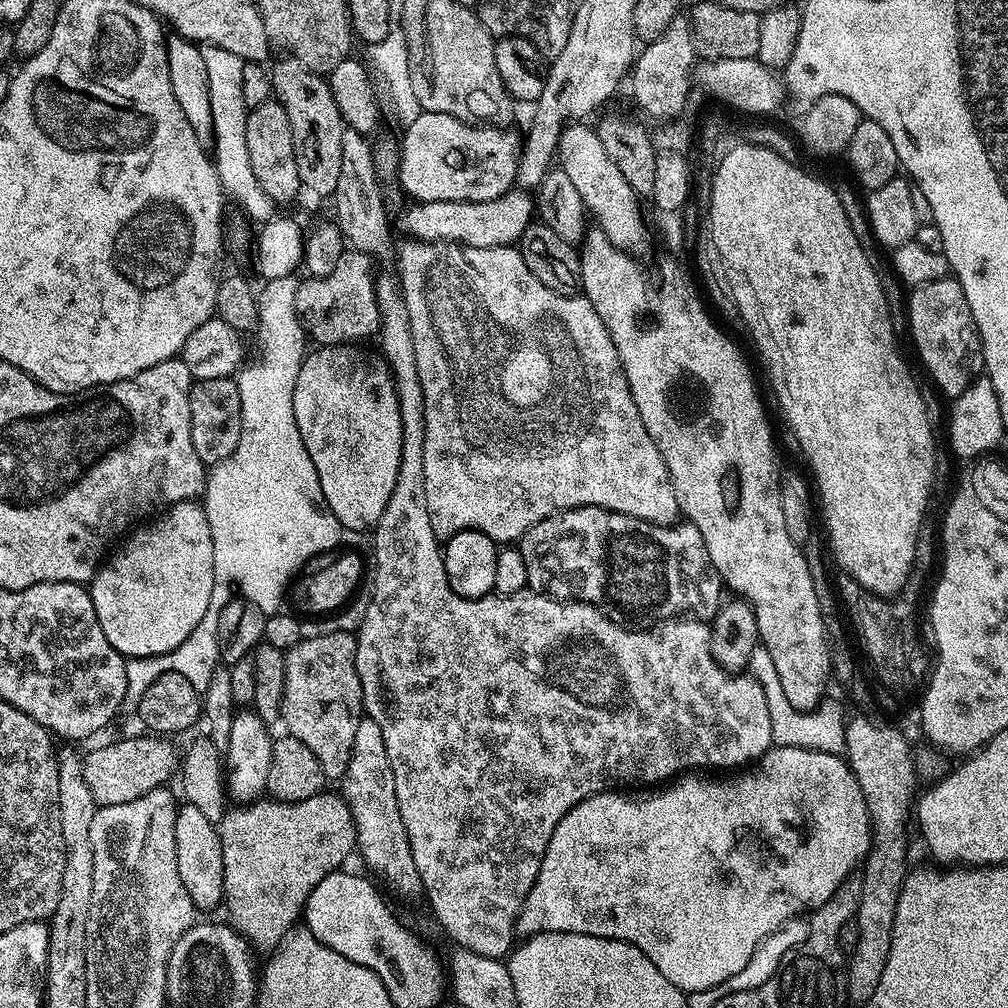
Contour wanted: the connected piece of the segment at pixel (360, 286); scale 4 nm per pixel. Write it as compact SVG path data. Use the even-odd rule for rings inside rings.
M349 251L340 256L338 266L324 278L313 280L304 278L296 284L296 293L294 294L294 310L300 324L309 337L316 339L315 343L320 346L330 344L352 344L353 342L364 342L367 336L375 337L380 330L380 311L376 301L376 276L372 272L373 257L367 252Z

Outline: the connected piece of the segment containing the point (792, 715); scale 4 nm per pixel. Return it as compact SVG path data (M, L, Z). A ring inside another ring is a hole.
M763 646L754 650L750 658L747 671L762 686L766 694L766 706L770 706L770 730L772 731L773 745L782 748L805 748L818 750L826 754L844 756L846 746L846 715L844 708L836 700L821 699L819 708L811 712L800 712L782 694L782 682L778 682L778 670L774 670L774 658L770 658Z

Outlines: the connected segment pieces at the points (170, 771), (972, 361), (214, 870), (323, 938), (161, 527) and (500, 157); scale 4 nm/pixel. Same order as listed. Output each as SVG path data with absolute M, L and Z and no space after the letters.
M143 734L144 736L132 736L129 740L116 740L113 744L104 744L101 748L96 748L87 757L83 757L84 778L86 787L94 798L97 806L122 806L122 802L134 802L134 798L140 798L150 794L155 788L165 787L168 779L175 777L178 772L178 752L171 744L171 739L160 734Z
M951 275L917 284L911 292L906 300L906 328L912 331L916 352L925 370L932 375L933 382L948 398L960 396L962 390L969 388L977 379L984 366L984 347L974 314L970 314L970 302L966 302L962 286Z
M187 802L181 803L176 809L176 821L174 822L174 854L178 854L178 874L182 878L182 886L186 886L186 894L190 894L190 902L201 913L208 912L211 908L220 908L224 899L224 871L222 870L222 842L217 825L210 822L210 818L206 818L206 814L202 814L202 810L198 810L198 806Z
M337 870L326 874L318 886L304 903L302 924L307 932L314 934L318 942L330 946L342 958L350 958L350 962L358 962L358 966L366 966L374 970L376 958L386 950L388 942L384 940L386 932L386 914L389 903L384 902L375 888L362 876L352 872Z
M196 502L173 504L148 523L137 527L123 541L124 549L113 558L112 564L97 568L90 581L94 611L107 641L125 658L133 660L164 656L182 646L194 626L202 622L202 614L210 606L210 594L214 594L214 542L203 507Z
M421 111L414 122L403 129L404 141L398 144L398 181L400 188L413 201L428 202L486 202L513 189L515 172L521 156L522 140L504 126L477 126L454 118L450 114Z

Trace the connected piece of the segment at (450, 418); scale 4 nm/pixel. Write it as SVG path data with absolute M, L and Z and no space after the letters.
M417 239L404 243L408 244L400 248L396 268L400 271L398 285L404 294L406 314L410 314L414 359L418 361L418 378L422 382L424 395L426 510L434 534L438 538L447 538L459 532L474 530L486 534L497 545L508 546L519 541L526 530L530 530L530 526L550 518L554 513L586 506L609 508L612 512L651 524L675 525L681 510L678 498L674 498L674 486L670 482L666 462L662 462L662 454L654 438L650 438L646 426L642 426L642 414L638 414L638 406L634 406L618 350L614 350L614 342L610 338L610 330L606 330L602 318L598 318L598 310L590 306L583 294L563 296L542 286L542 282L530 274L519 247L516 246L471 248L451 242L428 244L425 240Z

